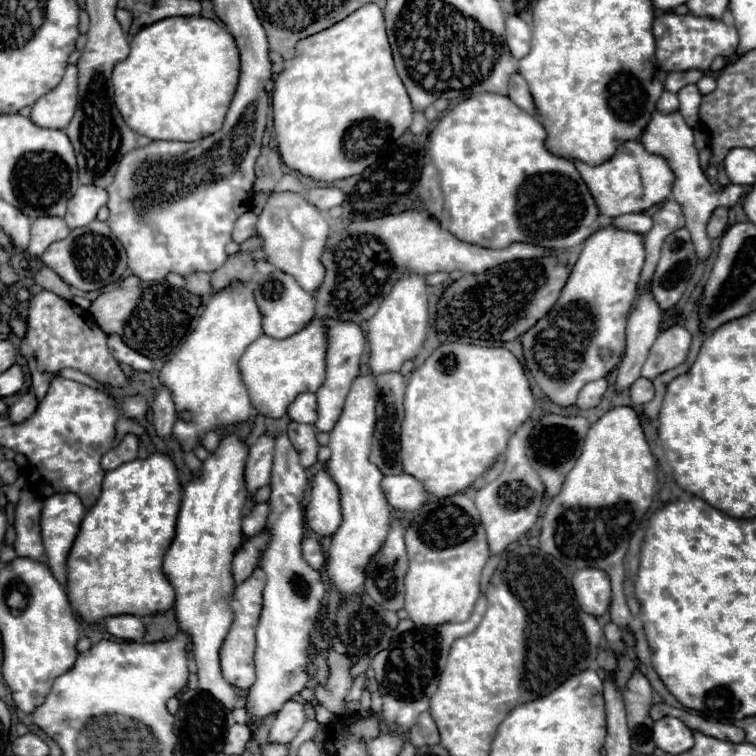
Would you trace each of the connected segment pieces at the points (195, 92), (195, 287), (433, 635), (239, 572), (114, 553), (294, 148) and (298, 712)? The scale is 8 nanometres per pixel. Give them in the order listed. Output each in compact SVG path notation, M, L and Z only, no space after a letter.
M204 16L164 18L142 28L124 62L114 66L114 104L124 122L150 140L194 142L222 128L240 74L240 56L228 30Z
M194 272L194 274L188 274L186 278L186 288L198 296L202 296L202 300L206 302L208 296L212 294L212 286L210 286L210 276L206 272Z
M480 594L474 614L460 624L440 624L440 626L416 626L412 620L402 620L396 628L398 638L392 640L390 648L382 650L374 656L372 668L376 672L376 680L380 682L380 694L384 698L382 714L386 724L398 724L404 734L414 726L418 716L428 710L428 698L436 692L442 668L446 664L448 650L456 638L464 638L476 630L480 618L486 610L486 594Z
M260 532L260 534L248 538L242 544L242 548L236 552L234 564L232 564L232 574L234 574L238 584L252 576L254 568L260 562L260 556L262 556L262 550L264 550L264 542L268 542L268 534Z
M152 454L144 460L136 458L106 472L102 482L102 494L98 502L86 512L80 532L72 544L66 564L66 592L74 612L84 618L86 624L98 624L104 618L116 614L150 616L166 612L174 606L174 590L162 574L162 558L172 544L176 518L182 502L182 486L174 462L164 454Z
M366 4L336 26L298 42L296 56L274 82L272 114L282 162L326 184L362 174L382 146L410 128L414 110L396 74L378 4Z
M288 700L276 714L268 740L270 742L292 742L292 738L304 726L304 722L306 718L304 718L302 704L296 700Z

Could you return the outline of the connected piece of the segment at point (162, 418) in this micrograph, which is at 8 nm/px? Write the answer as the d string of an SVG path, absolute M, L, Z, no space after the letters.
M162 388L152 402L152 422L154 422L156 434L160 438L172 436L172 426L176 422L176 414L174 414L174 402L170 398L168 388Z

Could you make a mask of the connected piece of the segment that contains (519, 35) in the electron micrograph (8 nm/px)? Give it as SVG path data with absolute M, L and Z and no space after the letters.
M516 14L506 16L506 42L514 58L522 58L528 54L530 34L532 34L532 28L522 18L518 18Z

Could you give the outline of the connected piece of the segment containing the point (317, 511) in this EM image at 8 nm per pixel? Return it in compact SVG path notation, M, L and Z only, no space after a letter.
M318 472L312 480L312 494L306 506L306 528L318 538L332 536L340 522L340 494L328 472Z

